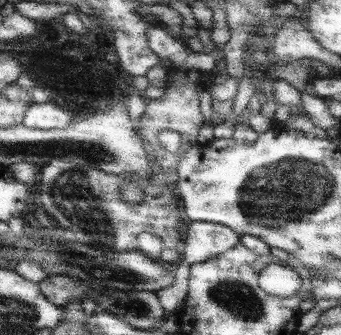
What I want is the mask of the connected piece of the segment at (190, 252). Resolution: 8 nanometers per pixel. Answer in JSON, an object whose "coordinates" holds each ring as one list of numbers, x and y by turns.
{"coordinates":[[188,222,181,258,187,265,210,260,239,243,234,230,215,223]]}

